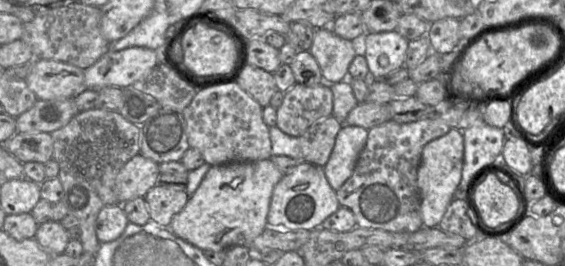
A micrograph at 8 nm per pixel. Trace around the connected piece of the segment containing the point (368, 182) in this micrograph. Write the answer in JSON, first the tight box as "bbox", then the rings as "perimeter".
{"bbox":[336,119,450,233],"perimeter":[[[419,119],[410,123],[390,120],[369,129],[366,145],[352,176],[336,191],[340,206],[353,212],[357,227],[409,233],[423,227],[417,182],[423,148],[450,129],[447,123],[439,119]]]}

